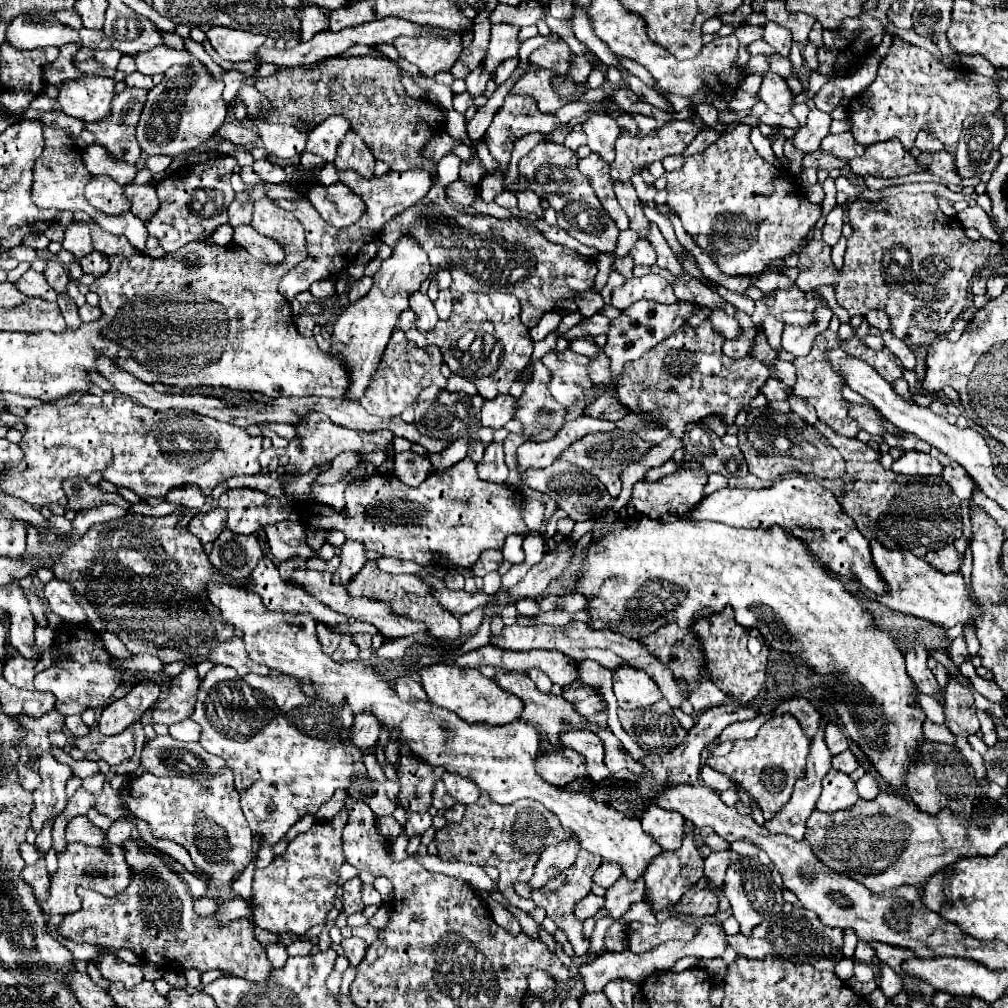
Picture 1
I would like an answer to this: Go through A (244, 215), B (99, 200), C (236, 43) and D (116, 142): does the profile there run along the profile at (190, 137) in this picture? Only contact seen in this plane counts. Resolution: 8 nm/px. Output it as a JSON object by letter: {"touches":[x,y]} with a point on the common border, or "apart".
{"A":"apart","B":"apart","C":"apart","D":{"touches":[139,117]}}

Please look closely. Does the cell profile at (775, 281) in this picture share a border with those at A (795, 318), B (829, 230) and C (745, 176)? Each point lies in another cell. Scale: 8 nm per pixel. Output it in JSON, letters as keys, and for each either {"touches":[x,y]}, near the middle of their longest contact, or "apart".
{"A":"apart","B":"apart","C":{"touches":[757,274]}}

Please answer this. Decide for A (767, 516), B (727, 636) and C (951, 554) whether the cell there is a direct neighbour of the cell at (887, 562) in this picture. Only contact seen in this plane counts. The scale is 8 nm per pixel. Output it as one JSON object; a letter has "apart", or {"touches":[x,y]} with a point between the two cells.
{"A":{"touches":[876,571]},"B":"apart","C":{"touches":[938,569]}}

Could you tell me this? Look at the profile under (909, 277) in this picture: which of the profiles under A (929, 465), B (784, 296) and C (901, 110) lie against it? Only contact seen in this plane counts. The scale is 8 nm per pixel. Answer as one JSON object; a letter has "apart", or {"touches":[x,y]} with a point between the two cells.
{"A":"apart","B":{"touches":[799,289]},"C":"apart"}

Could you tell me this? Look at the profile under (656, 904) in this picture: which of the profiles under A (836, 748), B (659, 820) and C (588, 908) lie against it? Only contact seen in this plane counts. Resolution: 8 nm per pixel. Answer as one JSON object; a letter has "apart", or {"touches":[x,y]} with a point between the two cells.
{"A":"apart","B":{"touches":[682,840]},"C":"apart"}

